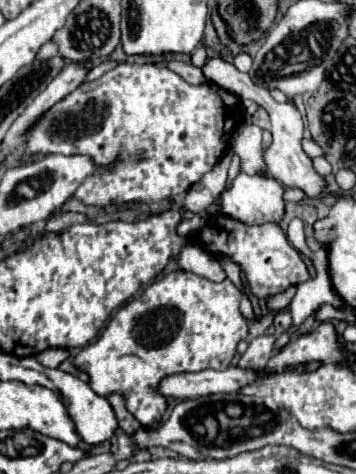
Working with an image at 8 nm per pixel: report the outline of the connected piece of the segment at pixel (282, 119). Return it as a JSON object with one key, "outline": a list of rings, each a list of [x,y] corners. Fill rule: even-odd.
{"outline":[[[274,103],[274,111],[270,113],[270,121],[272,121],[272,145],[268,149],[264,149],[264,163],[270,171],[272,177],[276,177],[278,181],[284,183],[284,187],[294,187],[304,191],[306,197],[312,199],[320,199],[320,195],[326,191],[326,181],[322,175],[316,173],[312,159],[304,153],[302,149],[302,115],[298,113],[298,109],[290,103]]]}

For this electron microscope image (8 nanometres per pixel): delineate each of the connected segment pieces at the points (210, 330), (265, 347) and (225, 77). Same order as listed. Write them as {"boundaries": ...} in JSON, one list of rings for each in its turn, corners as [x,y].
{"boundaries":[[[[186,271],[168,273],[164,279],[150,285],[142,295],[128,301],[110,319],[102,335],[74,357],[74,367],[82,369],[88,375],[88,385],[94,389],[96,395],[122,395],[126,409],[140,421],[140,425],[152,427],[160,423],[168,407],[168,399],[158,391],[160,379],[176,373],[194,373],[202,369],[222,371],[230,365],[236,355],[236,345],[248,335],[248,323],[238,309],[240,299],[242,293],[230,279],[222,283],[212,283],[204,277]]],[[[264,335],[264,337],[256,337],[250,345],[248,351],[240,357],[238,365],[240,367],[264,367],[268,363],[268,359],[272,357],[272,349],[274,349],[274,339],[272,335]]],[[[208,57],[202,67],[202,73],[204,73],[206,81],[212,81],[226,91],[232,91],[240,99],[252,99],[258,105],[262,105],[264,109],[268,109],[272,105],[272,97],[270,97],[268,89],[254,85],[248,73],[238,71],[232,63],[228,63],[220,57]]]]}

